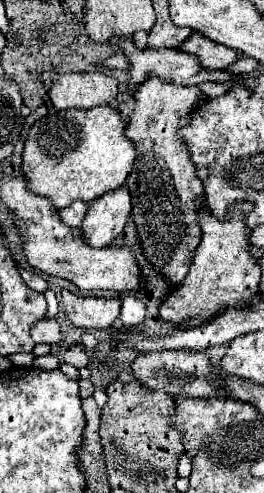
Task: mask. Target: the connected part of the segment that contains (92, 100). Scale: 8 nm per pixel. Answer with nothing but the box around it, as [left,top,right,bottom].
[49,72,119,110]

